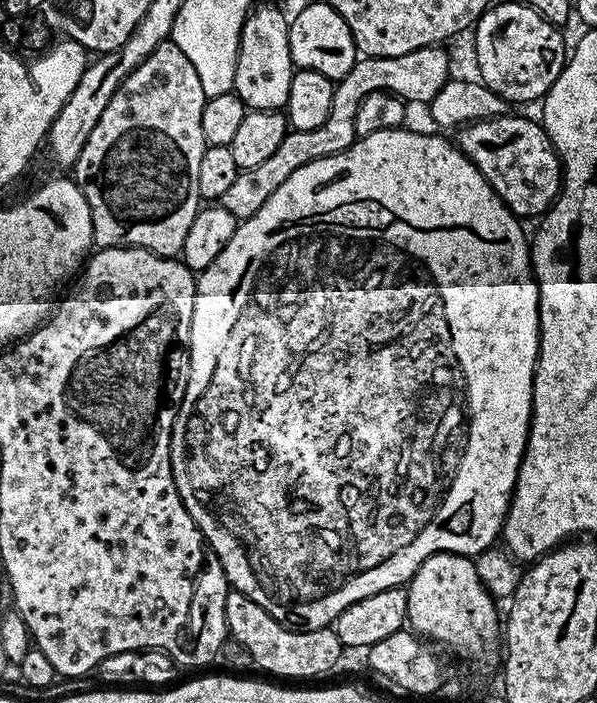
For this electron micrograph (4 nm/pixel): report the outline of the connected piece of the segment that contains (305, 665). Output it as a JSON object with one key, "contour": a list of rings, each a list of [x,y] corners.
{"contour":[[[229,591],[226,598],[226,622],[231,639],[246,646],[246,650],[250,650],[252,655],[253,665],[264,672],[273,672],[276,676],[320,676],[323,672],[330,671],[340,660],[342,645],[332,628],[313,632],[296,632],[285,624],[279,624],[266,610],[262,610],[262,606],[258,606],[258,602],[246,598],[246,594],[241,592]]]}

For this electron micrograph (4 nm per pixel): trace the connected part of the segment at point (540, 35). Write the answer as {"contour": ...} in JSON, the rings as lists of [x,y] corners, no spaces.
{"contour":[[[523,2],[516,4],[493,3],[487,12],[480,15],[474,25],[476,32],[476,68],[480,71],[479,79],[482,83],[504,101],[513,104],[524,104],[527,100],[539,101],[548,93],[550,86],[558,78],[564,68],[566,48],[564,52],[564,36],[559,27],[551,24],[538,10],[526,6]]]}

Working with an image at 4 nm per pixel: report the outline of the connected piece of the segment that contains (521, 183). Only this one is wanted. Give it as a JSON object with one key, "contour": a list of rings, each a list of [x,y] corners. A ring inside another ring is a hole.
{"contour":[[[505,114],[463,125],[459,132],[460,151],[466,154],[466,158],[470,158],[470,162],[474,162],[498,198],[502,198],[504,205],[517,218],[543,217],[560,195],[562,183],[560,156],[544,132],[543,123],[536,121],[535,124],[524,116]]]}

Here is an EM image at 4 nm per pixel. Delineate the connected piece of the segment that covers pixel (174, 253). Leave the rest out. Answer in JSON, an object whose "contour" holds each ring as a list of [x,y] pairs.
{"contour":[[[171,42],[160,44],[118,86],[98,126],[90,130],[74,169],[74,179],[90,206],[92,243],[102,248],[144,248],[159,256],[179,257],[190,222],[202,207],[198,169],[205,150],[202,110],[206,97],[190,58]]]}

